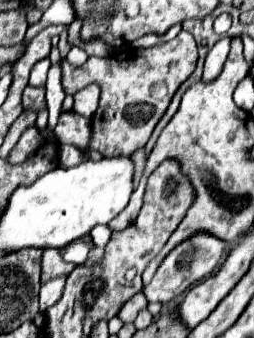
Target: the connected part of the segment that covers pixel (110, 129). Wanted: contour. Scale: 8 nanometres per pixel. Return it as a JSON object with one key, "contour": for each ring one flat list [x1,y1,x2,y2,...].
{"contour":[[180,31,172,41,148,49,130,47,102,59,88,57,80,67,74,67,64,59,62,73,78,73,78,89,94,81,102,87,100,105,92,117,88,149,96,149,102,155,132,155,136,149,144,147,156,123,168,109,172,95,196,69,196,59,196,43,188,31]]}

